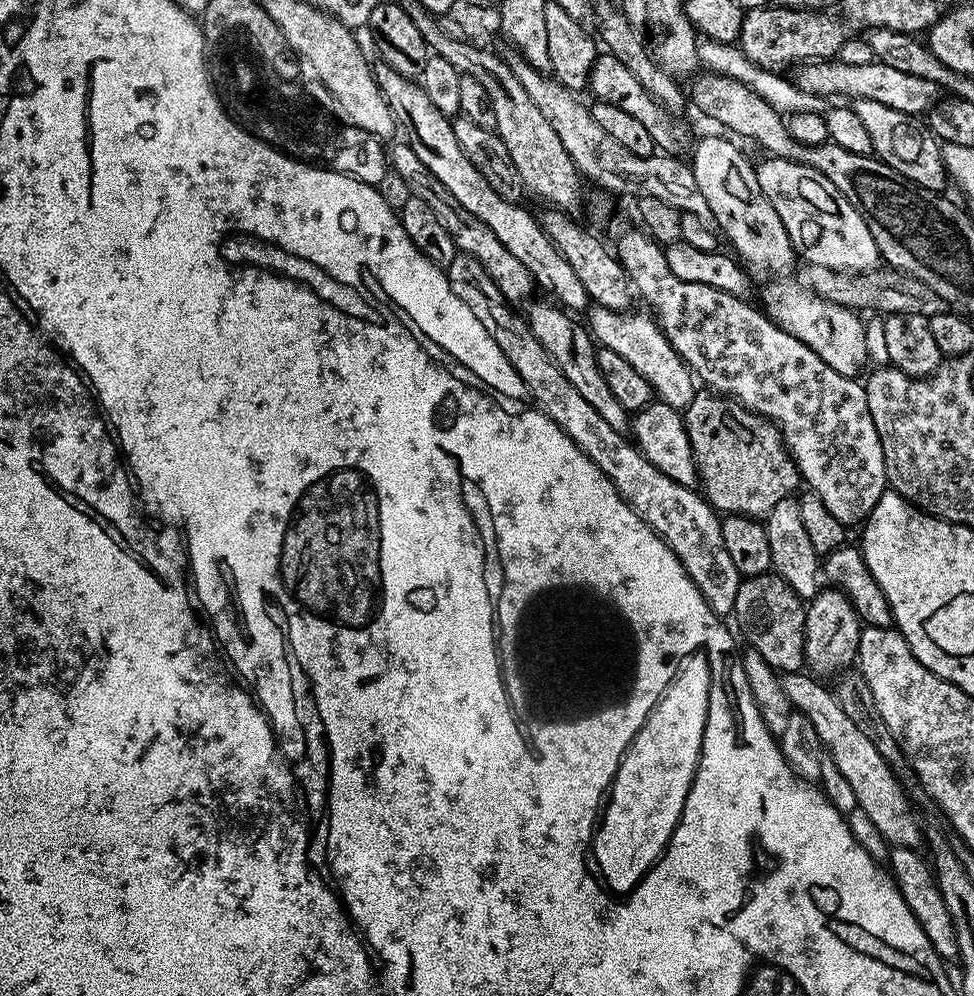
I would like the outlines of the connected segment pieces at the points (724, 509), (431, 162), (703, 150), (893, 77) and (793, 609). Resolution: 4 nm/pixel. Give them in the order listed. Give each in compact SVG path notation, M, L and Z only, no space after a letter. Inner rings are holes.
M708 390L697 391L687 408L683 409L682 415L694 454L699 487L704 499L717 513L764 518L774 506L778 506L778 502L789 499L801 487L800 471L784 447L776 425L765 416L742 407L737 400L727 399Z
M387 66L377 67L374 75L376 85L390 110L396 115L399 127L408 131L406 142L414 150L414 154L418 154L418 162L422 162L422 166L426 166L426 170L430 170L430 174L434 174L434 178L438 178L438 182L442 182L442 186L450 190L462 210L470 210L470 214L474 214L478 222L494 230L498 242L502 242L502 246L506 246L506 250L510 250L510 254L514 254L514 258L518 258L518 262L522 262L522 266L527 268L537 289L545 288L557 305L573 313L583 313L589 307L590 301L586 286L582 286L578 274L574 274L570 267L570 262L562 258L548 235L540 229L540 221L535 215L531 216L519 203L506 201L490 188L490 183L478 172L478 167L471 164L470 158L458 144L452 129L453 121L444 116L442 110L434 106L434 102L430 102L426 90L420 87L415 79L398 74Z
M708 136L697 144L695 141L691 156L694 178L698 178L698 190L702 190L706 197L719 231L724 231L725 238L732 243L731 251L749 269L780 272L798 260L798 253L786 234L786 226L782 226L782 218L774 214L774 206L770 206L766 194L762 194L762 186L758 186L753 161L748 161L730 141L720 136Z
M833 58L805 63L797 72L800 73L794 76L794 83L804 92L814 92L825 98L852 96L853 101L882 102L893 110L902 110L915 117L935 107L942 96L940 85L926 78L914 78L914 74L905 74L902 70L894 70L894 66L879 62L870 66L846 66L839 58Z
M750 576L741 579L738 586L738 598L732 607L734 621L740 632L748 636L747 647L758 650L766 662L776 669L777 673L799 672L804 663L804 613L805 605L799 596L790 590L782 577Z

